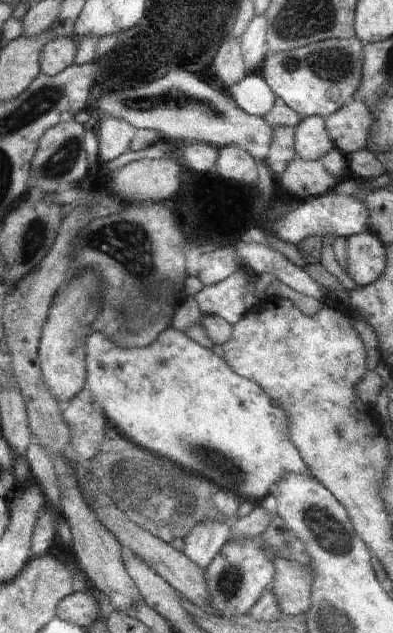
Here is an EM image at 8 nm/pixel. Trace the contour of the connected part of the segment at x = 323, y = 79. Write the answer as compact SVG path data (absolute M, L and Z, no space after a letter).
M355 35L351 38L331 38L306 45L291 51L268 54L262 63L260 74L276 97L281 98L287 107L296 111L303 118L309 116L329 117L341 109L347 101L355 98L361 77L363 77L363 42Z

